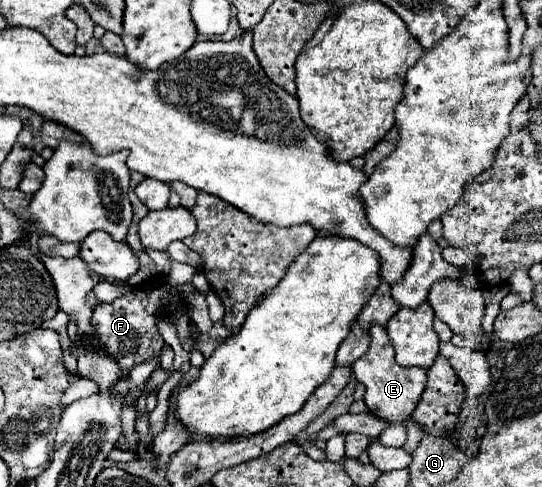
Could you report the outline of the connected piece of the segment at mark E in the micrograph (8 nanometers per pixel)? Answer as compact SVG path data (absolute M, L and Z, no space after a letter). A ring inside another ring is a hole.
M371 324L369 328L369 336L371 336L371 346L369 350L357 360L357 364L351 364L353 374L357 376L357 380L361 384L365 384L367 392L365 392L365 402L369 406L369 410L375 416L381 416L389 422L389 426L381 432L379 440L383 446L393 446L393 448L401 448L405 444L405 428L403 428L403 420L411 416L413 408L417 406L421 392L425 390L425 380L427 380L427 370L423 368L405 368L399 366L395 362L395 352L391 346L391 338L387 334L387 330L379 324Z

